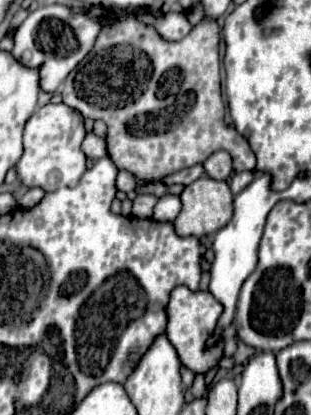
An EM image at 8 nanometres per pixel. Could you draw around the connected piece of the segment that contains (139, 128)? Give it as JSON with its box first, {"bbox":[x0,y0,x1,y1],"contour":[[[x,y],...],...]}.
{"bbox":[61,19,255,183],"contour":[[[129,19],[129,21],[123,21],[123,23],[117,23],[117,25],[111,25],[111,27],[103,27],[101,33],[99,33],[99,39],[95,43],[95,49],[85,57],[83,63],[79,63],[75,67],[75,71],[71,71],[67,75],[67,79],[63,81],[61,85],[61,93],[63,93],[63,101],[81,111],[83,117],[93,117],[93,119],[103,119],[107,123],[107,153],[109,157],[113,159],[113,163],[117,165],[117,169],[125,169],[129,173],[135,175],[135,179],[139,183],[145,183],[145,181],[155,181],[155,179],[163,179],[167,175],[173,175],[185,167],[193,167],[195,163],[203,163],[211,153],[215,151],[221,151],[221,149],[227,149],[233,157],[233,169],[235,171],[255,171],[255,155],[249,147],[249,143],[237,133],[237,131],[231,131],[223,117],[225,117],[225,107],[223,107],[223,101],[221,101],[221,79],[219,79],[219,27],[215,21],[209,21],[209,19],[203,19],[199,25],[195,25],[191,29],[191,33],[187,37],[183,37],[181,41],[165,41],[157,35],[157,31],[153,27],[147,27],[135,19]]]}

